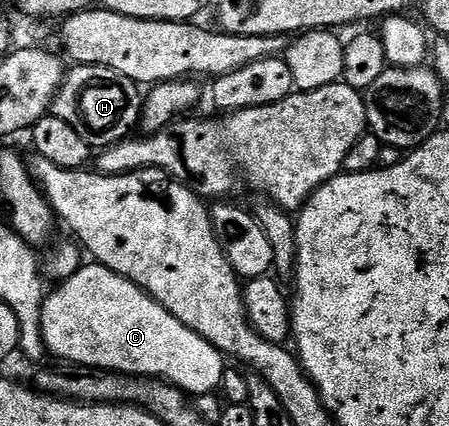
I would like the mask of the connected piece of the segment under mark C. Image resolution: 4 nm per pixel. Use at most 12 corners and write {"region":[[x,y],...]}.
{"region":[[90,261],[42,300],[63,364],[221,388],[222,352]]}

